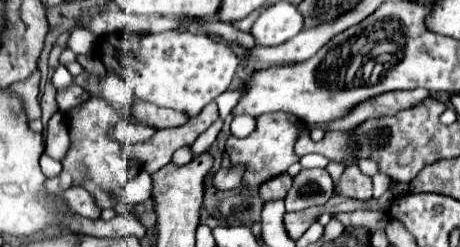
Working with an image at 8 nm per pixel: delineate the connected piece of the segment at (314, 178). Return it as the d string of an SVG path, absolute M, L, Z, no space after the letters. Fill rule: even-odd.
M312 168L312 170L300 170L300 174L294 178L292 188L286 194L286 210L296 212L310 206L326 204L334 192L332 178L324 168Z

